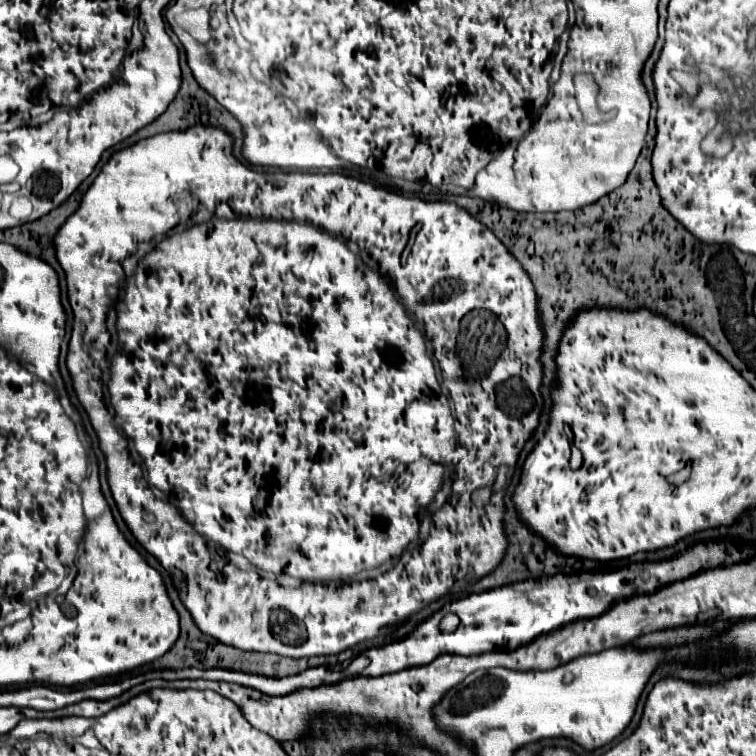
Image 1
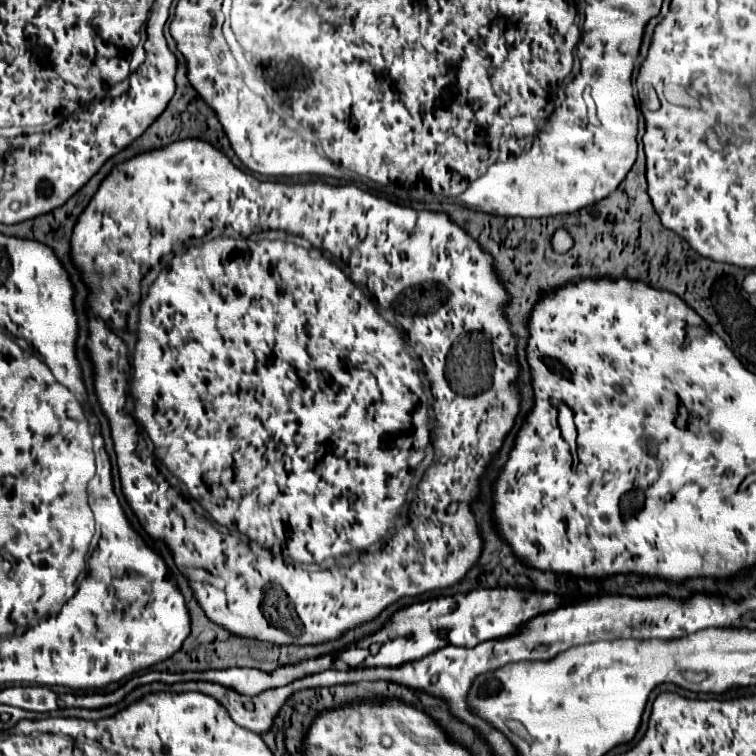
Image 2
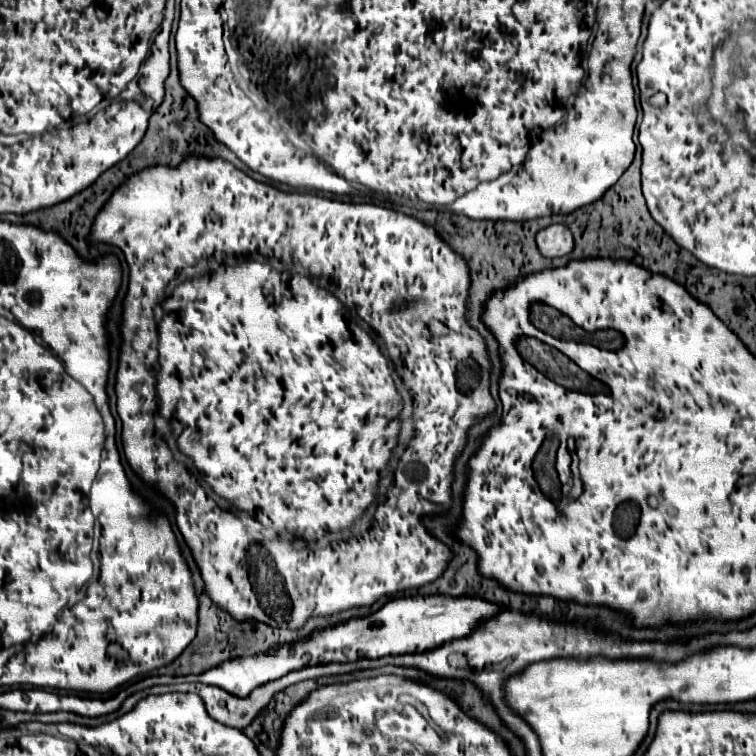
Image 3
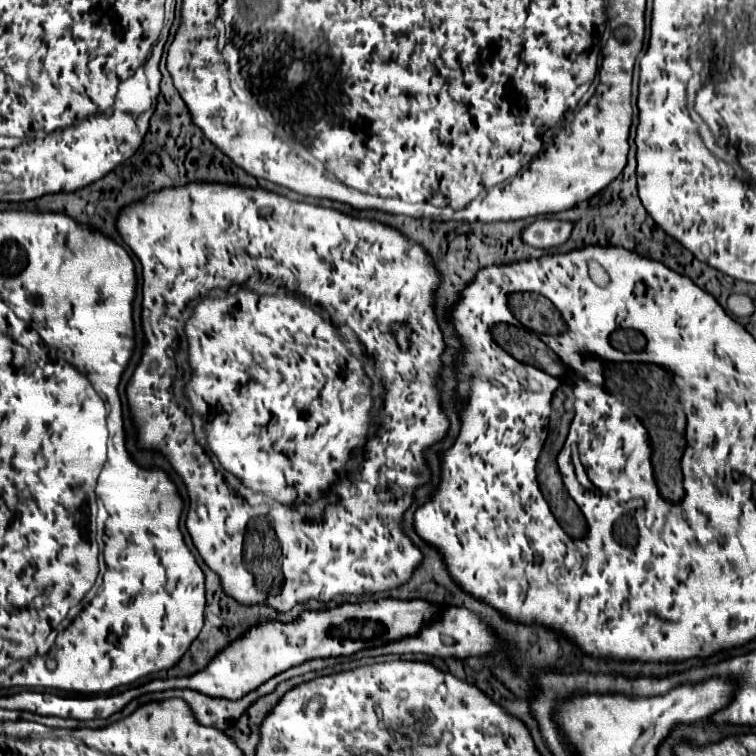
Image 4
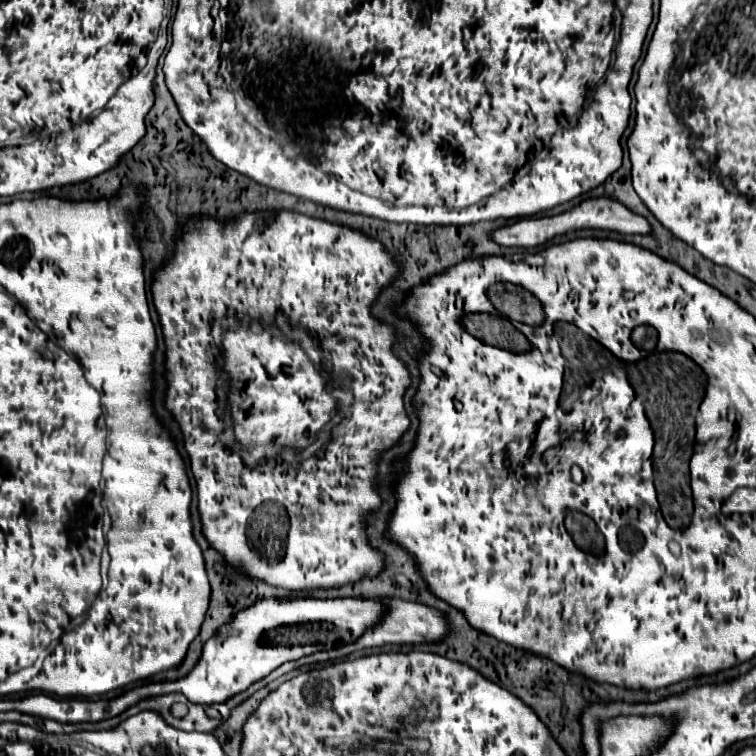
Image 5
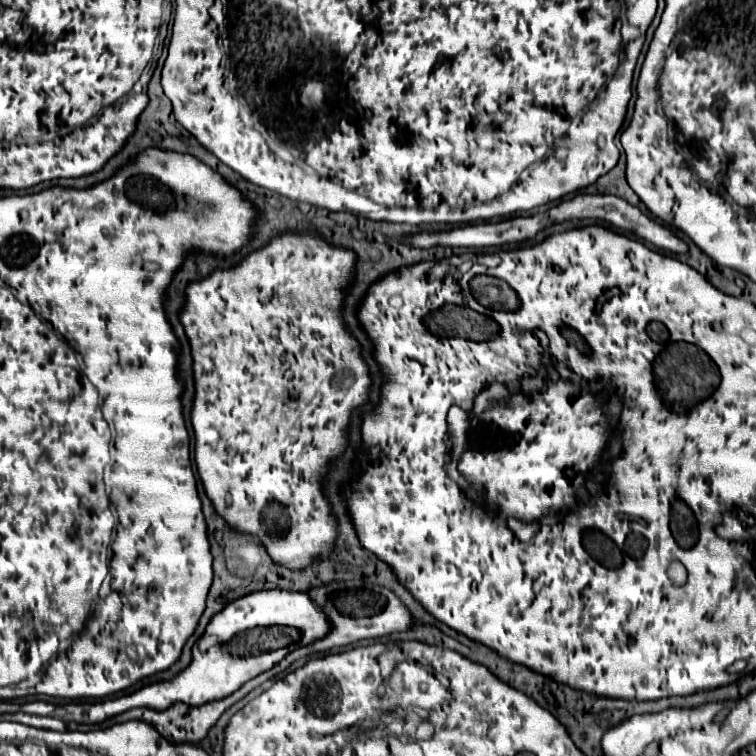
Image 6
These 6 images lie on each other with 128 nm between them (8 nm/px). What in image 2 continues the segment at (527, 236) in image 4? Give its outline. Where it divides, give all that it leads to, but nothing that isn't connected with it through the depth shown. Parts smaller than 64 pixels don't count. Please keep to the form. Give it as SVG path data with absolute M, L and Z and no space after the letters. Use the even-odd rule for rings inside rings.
M556 230L556 234L554 234L554 238L552 238L552 246L554 246L554 250L556 252L568 252L570 248L572 248L572 238L570 238L570 234L566 232L566 230Z

